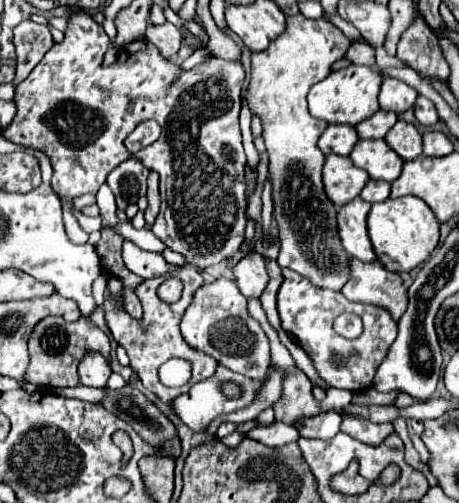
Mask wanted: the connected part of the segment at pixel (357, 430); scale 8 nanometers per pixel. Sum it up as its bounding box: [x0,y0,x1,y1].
[341,413,393,445]

